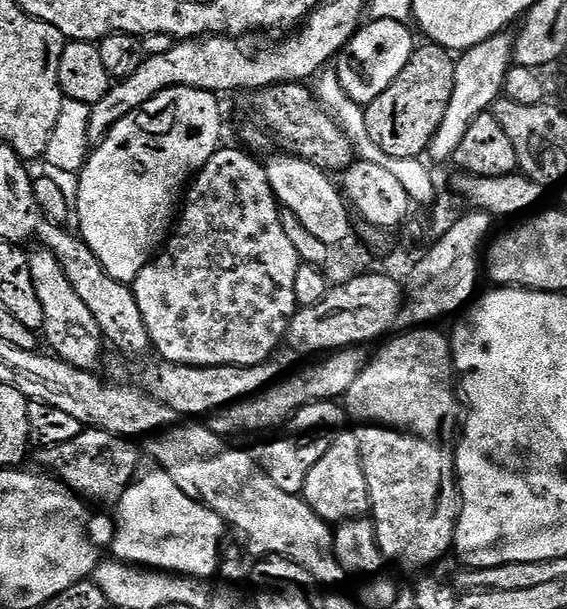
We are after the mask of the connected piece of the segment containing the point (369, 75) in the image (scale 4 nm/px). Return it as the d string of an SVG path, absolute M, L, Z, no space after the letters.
M373 20L364 23L343 47L334 68L336 67L335 72L339 75L339 84L343 87L344 94L353 103L360 106L373 103L378 96L385 94L385 90L389 90L393 78L405 70L405 62L409 62L417 47L417 40L411 37L409 29L407 24L396 20Z

